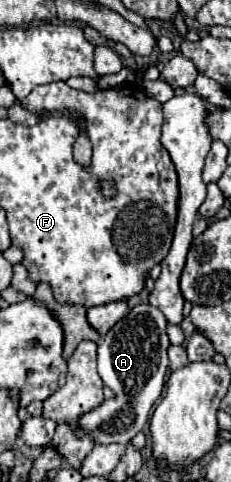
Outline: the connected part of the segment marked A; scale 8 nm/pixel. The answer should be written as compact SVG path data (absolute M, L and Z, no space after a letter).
M136 304L120 322L116 322L108 334L98 342L98 374L106 382L108 388L114 390L116 398L106 400L92 412L84 414L78 422L78 436L84 436L84 432L90 432L96 442L100 444L128 444L148 422L148 414L154 406L154 402L160 398L166 374L168 374L168 336L166 336L166 318L160 314L160 310L152 304Z

